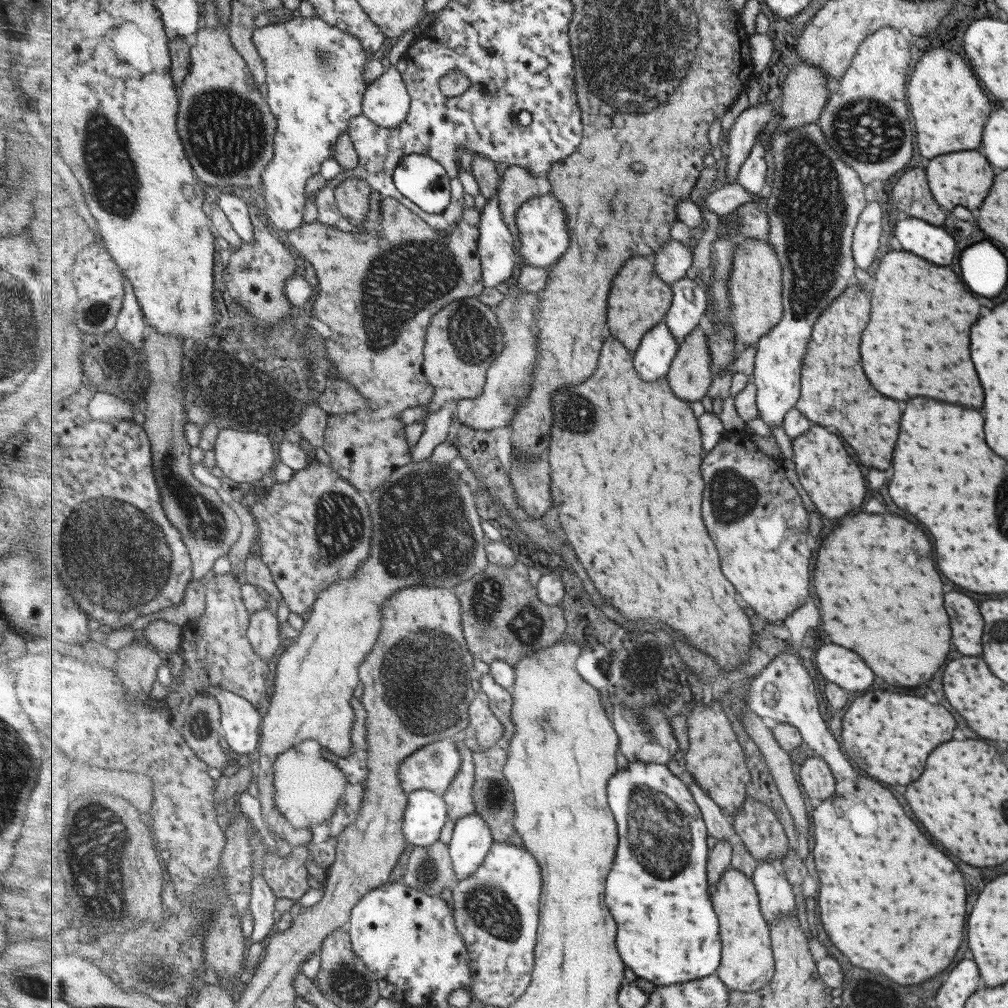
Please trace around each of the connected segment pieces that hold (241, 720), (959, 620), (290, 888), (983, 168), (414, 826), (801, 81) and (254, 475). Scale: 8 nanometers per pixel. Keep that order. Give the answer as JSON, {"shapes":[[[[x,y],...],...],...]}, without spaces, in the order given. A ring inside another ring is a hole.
{"shapes":[[[[205,686],[216,696],[221,706],[221,726],[224,738],[233,750],[244,758],[260,747],[264,712],[257,710],[244,696],[219,686]]],[[[947,592],[943,596],[943,606],[949,616],[951,626],[951,642],[963,656],[975,656],[981,654],[981,630],[983,620],[977,612],[977,604],[959,594],[959,592]]],[[[306,846],[292,848],[289,857],[281,857],[271,853],[266,847],[266,869],[264,877],[272,886],[275,894],[281,898],[292,899],[293,902],[303,898],[309,890],[309,872],[305,862],[309,859],[309,850]]],[[[961,150],[961,152],[931,158],[927,162],[925,176],[927,176],[927,186],[931,190],[931,196],[939,206],[943,206],[947,210],[953,210],[955,206],[975,210],[981,206],[981,200],[985,198],[985,194],[991,186],[993,170],[987,164],[987,160],[981,154],[977,154],[975,150]]],[[[422,789],[408,794],[404,833],[415,846],[431,846],[439,841],[447,822],[448,804],[442,795]]],[[[800,61],[787,75],[781,94],[784,96],[777,118],[777,129],[790,131],[811,124],[820,116],[827,100],[827,78],[823,71]]],[[[220,429],[215,460],[224,476],[235,482],[259,482],[275,460],[275,443],[266,434]]]]}

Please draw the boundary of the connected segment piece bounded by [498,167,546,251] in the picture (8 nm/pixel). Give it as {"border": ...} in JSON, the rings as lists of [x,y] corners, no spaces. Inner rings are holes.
{"border":[[[502,168],[502,184],[498,193],[499,211],[502,212],[509,231],[514,235],[514,247],[517,251],[522,248],[522,240],[517,228],[517,211],[525,202],[541,196],[545,189],[546,186],[540,182],[540,178],[529,173],[529,169]]]}

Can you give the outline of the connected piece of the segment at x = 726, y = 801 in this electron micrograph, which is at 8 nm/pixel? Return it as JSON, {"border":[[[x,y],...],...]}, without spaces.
{"border":[[[699,701],[688,716],[690,747],[685,753],[687,772],[697,780],[703,790],[707,790],[711,798],[733,818],[744,805],[747,797],[747,784],[753,780],[747,768],[747,755],[739,742],[736,728],[729,720],[721,702],[705,704]]]}

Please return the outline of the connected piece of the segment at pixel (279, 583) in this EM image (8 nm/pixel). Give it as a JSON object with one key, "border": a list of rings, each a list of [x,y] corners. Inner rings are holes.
{"border":[[[311,459],[310,465],[296,471],[291,480],[275,482],[269,494],[250,509],[260,532],[257,542],[263,562],[272,572],[274,584],[291,612],[305,614],[313,608],[320,594],[331,585],[352,577],[371,556],[374,526],[368,496],[343,478],[333,466]]]}

